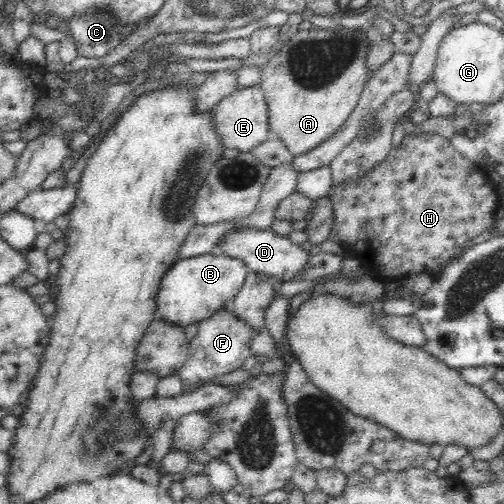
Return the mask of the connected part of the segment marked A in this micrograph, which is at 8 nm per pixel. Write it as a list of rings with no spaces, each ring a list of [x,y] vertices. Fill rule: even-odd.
[[[367,26],[356,29],[342,27],[339,30],[317,27],[298,30],[292,38],[285,38],[282,48],[260,67],[259,85],[267,101],[269,130],[280,137],[294,156],[316,148],[332,136],[355,109],[369,79],[367,58],[373,36]]]

